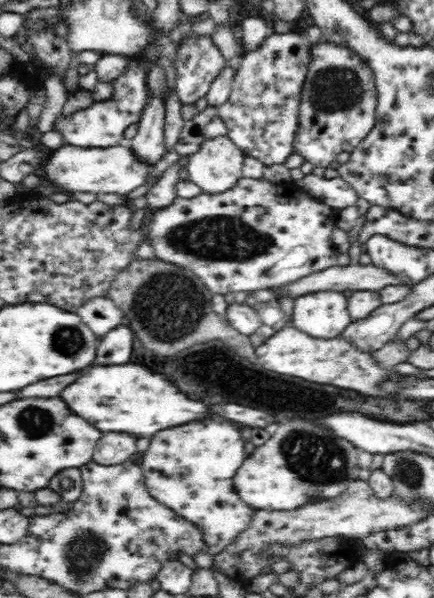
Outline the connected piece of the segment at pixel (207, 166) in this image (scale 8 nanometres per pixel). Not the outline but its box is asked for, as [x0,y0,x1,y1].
[188,135,245,193]

